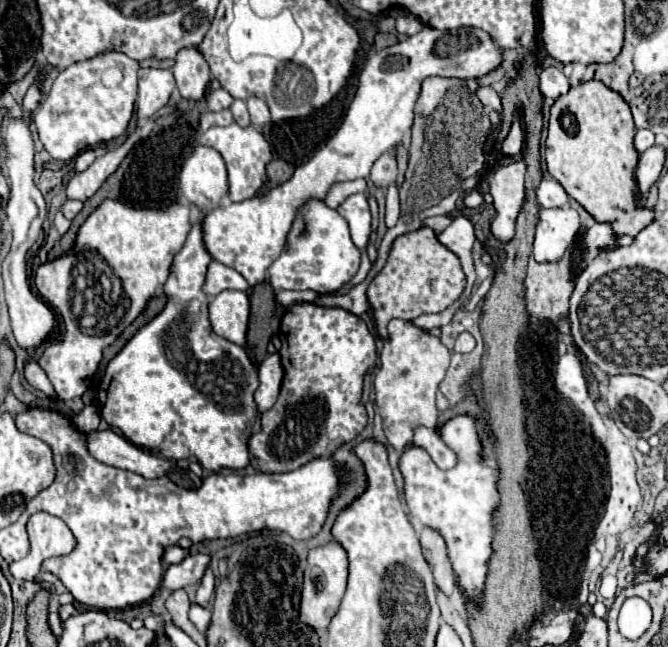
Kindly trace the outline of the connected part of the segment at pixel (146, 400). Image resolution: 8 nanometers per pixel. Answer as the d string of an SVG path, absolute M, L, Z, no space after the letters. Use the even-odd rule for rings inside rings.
M198 219L192 225L192 231L188 233L184 247L176 253L172 261L168 281L164 283L166 307L150 323L146 323L108 363L104 375L104 379L108 381L106 399L100 401L100 415L110 427L118 429L134 445L144 449L158 449L166 459L178 461L194 455L200 461L200 465L208 471L214 473L220 469L240 471L250 465L246 441L250 435L250 425L254 425L258 419L254 393L260 385L260 379L258 369L254 361L248 357L246 349L222 339L210 327L208 319L210 299L202 289L206 283L206 271L210 261L212 257L204 249Z

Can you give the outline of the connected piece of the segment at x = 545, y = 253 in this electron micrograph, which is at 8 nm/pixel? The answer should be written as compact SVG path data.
M572 207L542 209L536 225L534 259L538 263L558 263L580 233L580 217Z

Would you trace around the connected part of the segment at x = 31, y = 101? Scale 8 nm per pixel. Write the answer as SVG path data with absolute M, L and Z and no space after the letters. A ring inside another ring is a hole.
M32 85L32 87L28 89L26 97L24 97L24 107L26 107L26 109L36 109L36 105L38 105L40 99L42 99L40 87L38 87L38 85Z

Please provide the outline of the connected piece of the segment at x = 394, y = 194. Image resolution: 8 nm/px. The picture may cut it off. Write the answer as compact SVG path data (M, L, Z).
M390 185L388 187L388 195L386 195L386 227L394 227L400 219L400 203L398 203L398 189L396 185Z

